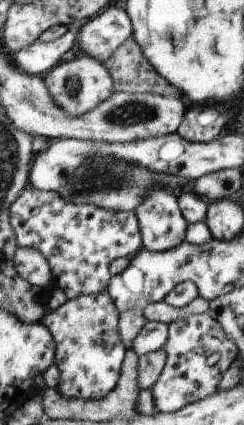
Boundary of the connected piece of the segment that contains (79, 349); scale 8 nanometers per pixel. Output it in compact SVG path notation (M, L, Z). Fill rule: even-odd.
M100 291L96 295L80 295L76 298L67 299L60 307L54 309L52 313L44 314L38 321L44 325L53 343L55 344L55 363L58 368L58 384L55 390L66 399L102 399L116 387L116 381L120 377L120 367L126 353L126 349L118 334L117 318L119 313L112 305L110 297L106 291Z

